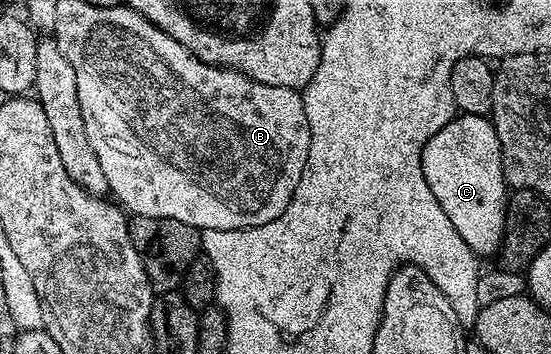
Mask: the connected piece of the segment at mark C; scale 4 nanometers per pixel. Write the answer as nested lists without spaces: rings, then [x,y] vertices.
[[[455,114],[452,121],[448,121],[448,125],[444,125],[444,129],[440,129],[440,133],[436,133],[424,145],[422,150],[422,168],[424,169],[424,181],[428,181],[428,189],[432,189],[432,197],[436,197],[436,201],[440,201],[440,209],[444,209],[448,221],[452,221],[452,226],[456,228],[456,233],[460,233],[460,237],[464,237],[464,242],[468,244],[468,249],[472,249],[475,255],[485,257],[485,255],[493,256],[495,252],[501,248],[504,242],[504,225],[506,224],[506,200],[508,198],[508,188],[506,186],[506,178],[502,172],[502,150],[498,141],[498,134],[494,125],[482,116]]]

